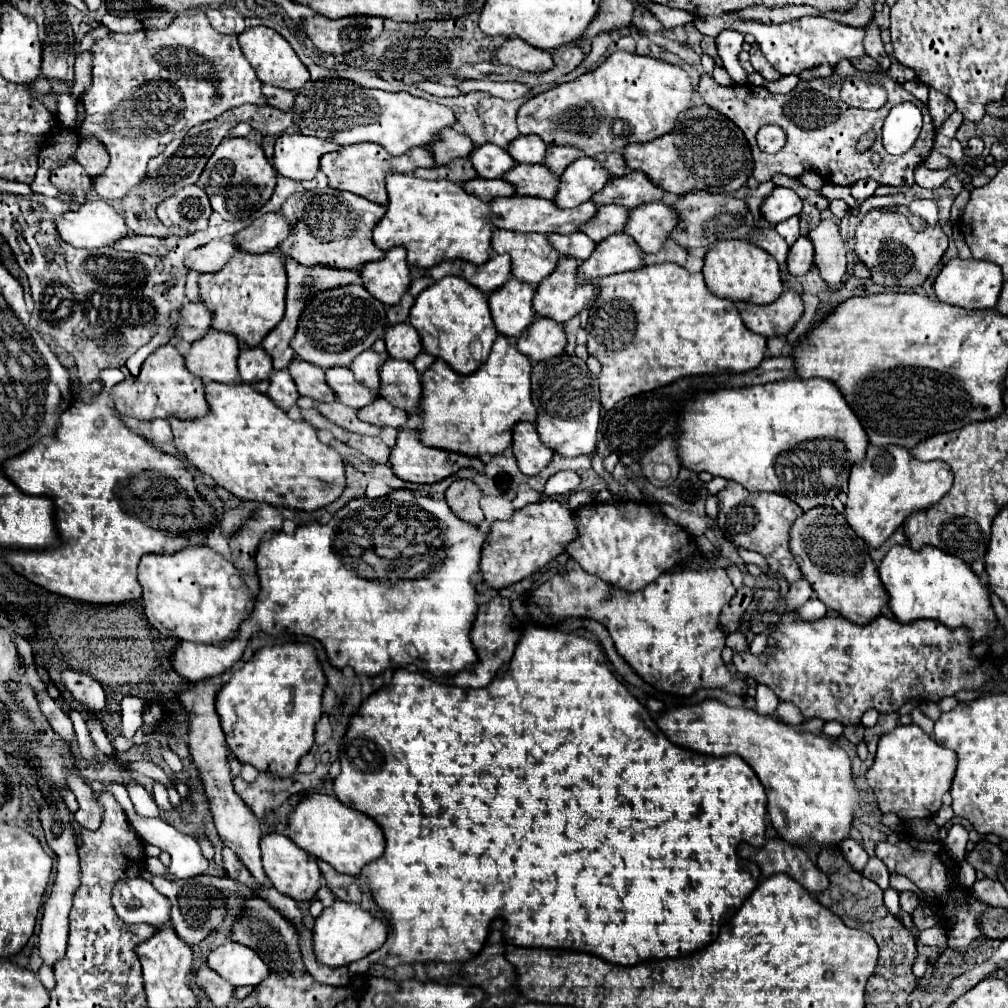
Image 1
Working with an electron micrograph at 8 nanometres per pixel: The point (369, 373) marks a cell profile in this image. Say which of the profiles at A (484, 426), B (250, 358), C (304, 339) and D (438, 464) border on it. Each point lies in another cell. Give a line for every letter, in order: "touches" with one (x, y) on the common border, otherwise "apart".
A: apart
B: apart
C: touches (358, 355)
D: apart

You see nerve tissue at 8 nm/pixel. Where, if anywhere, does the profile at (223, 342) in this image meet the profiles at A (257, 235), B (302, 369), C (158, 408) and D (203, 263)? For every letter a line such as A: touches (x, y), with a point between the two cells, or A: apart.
A: apart
B: apart
C: touches (191, 371)
D: apart

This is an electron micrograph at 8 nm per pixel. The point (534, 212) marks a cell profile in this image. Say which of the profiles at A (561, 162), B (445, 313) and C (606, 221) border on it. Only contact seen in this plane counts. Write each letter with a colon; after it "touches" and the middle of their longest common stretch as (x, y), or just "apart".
A: apart
B: apart
C: touches (588, 219)

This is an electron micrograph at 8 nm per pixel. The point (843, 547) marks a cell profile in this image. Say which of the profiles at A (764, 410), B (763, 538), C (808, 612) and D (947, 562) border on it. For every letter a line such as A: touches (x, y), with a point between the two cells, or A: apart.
A: touches (818, 505)
B: touches (790, 547)
C: touches (821, 601)
D: touches (883, 586)

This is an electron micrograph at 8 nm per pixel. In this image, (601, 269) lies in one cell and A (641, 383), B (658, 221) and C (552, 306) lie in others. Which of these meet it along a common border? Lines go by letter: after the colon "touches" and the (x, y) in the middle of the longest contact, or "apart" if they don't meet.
A: touches (621, 272)
B: touches (635, 241)
C: touches (580, 277)

